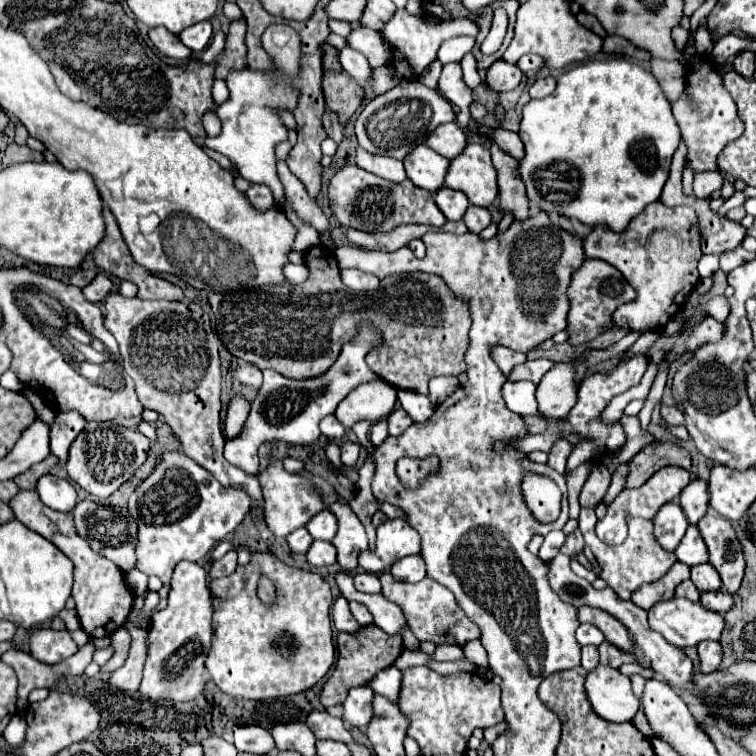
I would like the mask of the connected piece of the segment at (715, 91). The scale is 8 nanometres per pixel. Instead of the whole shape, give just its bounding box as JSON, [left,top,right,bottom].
[672,61,744,173]

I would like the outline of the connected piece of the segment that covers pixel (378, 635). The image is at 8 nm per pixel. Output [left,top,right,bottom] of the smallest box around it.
[320,625,402,707]

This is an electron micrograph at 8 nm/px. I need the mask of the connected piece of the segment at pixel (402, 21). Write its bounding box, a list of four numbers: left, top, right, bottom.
[384,9,478,75]

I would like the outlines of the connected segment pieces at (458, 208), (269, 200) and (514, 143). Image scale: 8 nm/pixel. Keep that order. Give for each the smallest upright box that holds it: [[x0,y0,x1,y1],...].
[[434,187,470,221],[246,185,274,209],[482,127,524,161]]

